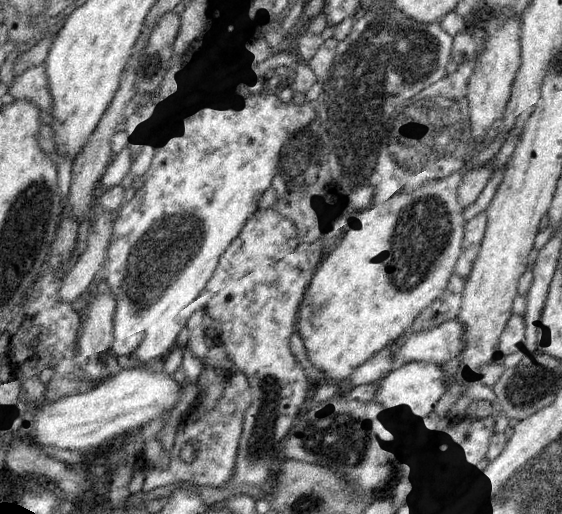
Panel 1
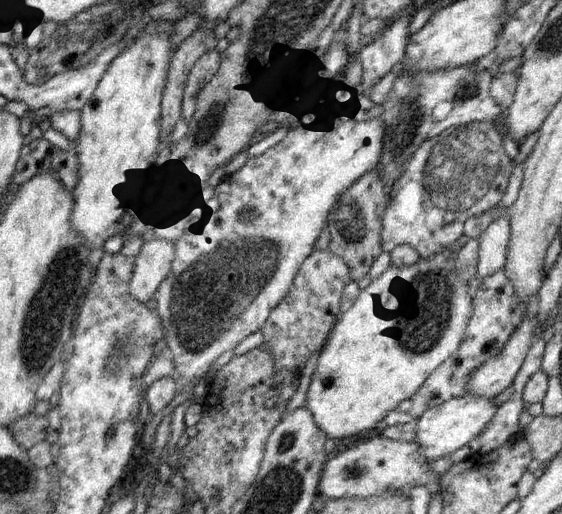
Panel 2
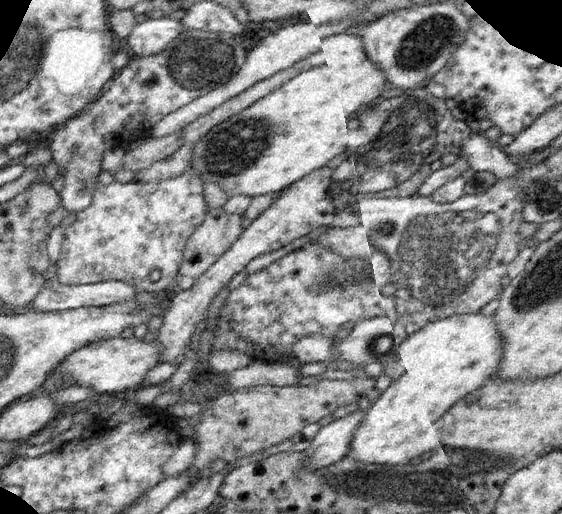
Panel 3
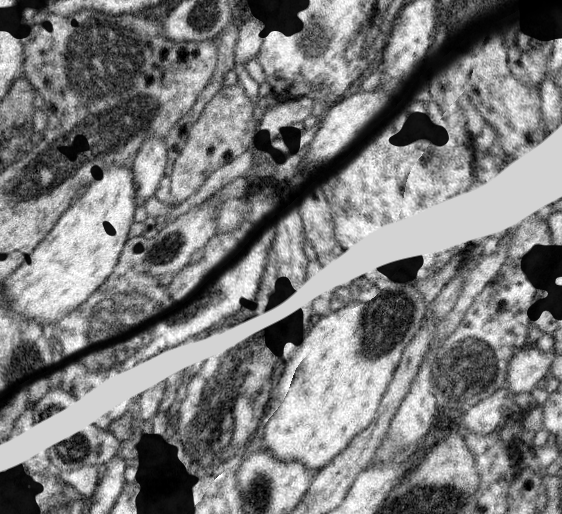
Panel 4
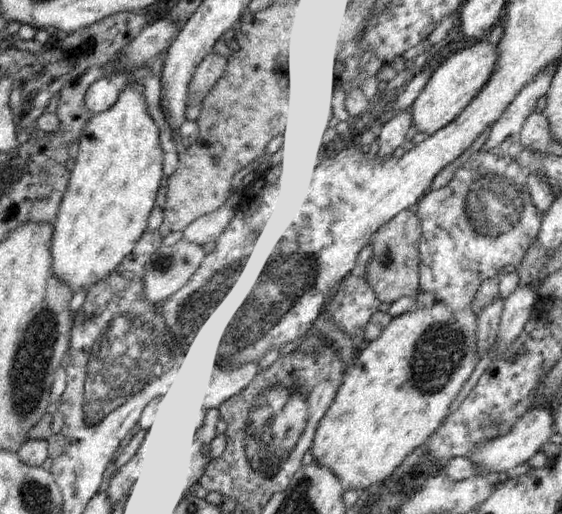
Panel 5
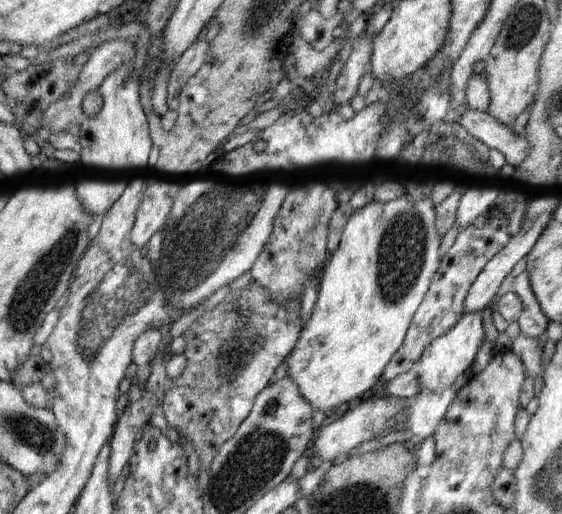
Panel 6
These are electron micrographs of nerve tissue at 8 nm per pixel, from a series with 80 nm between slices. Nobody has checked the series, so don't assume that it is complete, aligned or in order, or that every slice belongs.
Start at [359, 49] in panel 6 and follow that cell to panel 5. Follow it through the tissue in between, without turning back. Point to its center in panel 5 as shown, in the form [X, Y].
[393, 134]

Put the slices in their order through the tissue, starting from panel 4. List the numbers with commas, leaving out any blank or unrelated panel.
4, 3, 5, 6, 2, 1

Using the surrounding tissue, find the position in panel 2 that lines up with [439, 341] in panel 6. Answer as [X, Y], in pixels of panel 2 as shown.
[455, 405]

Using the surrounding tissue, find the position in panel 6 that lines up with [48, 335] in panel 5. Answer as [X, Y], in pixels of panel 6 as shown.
[51, 277]

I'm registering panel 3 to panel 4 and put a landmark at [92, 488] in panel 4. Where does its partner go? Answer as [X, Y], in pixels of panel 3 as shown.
[546, 150]

